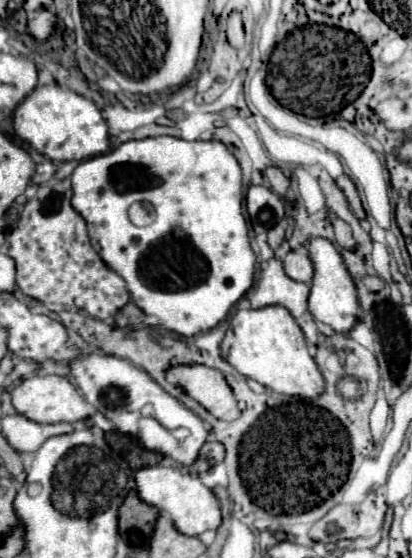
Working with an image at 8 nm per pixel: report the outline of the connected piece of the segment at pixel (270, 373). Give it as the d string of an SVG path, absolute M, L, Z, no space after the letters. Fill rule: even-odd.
M271 305L267 309L239 309L227 327L221 353L243 377L255 379L279 395L317 399L325 391L325 379L307 351L307 341L303 333L299 333L299 325L295 325L291 313L281 305Z

